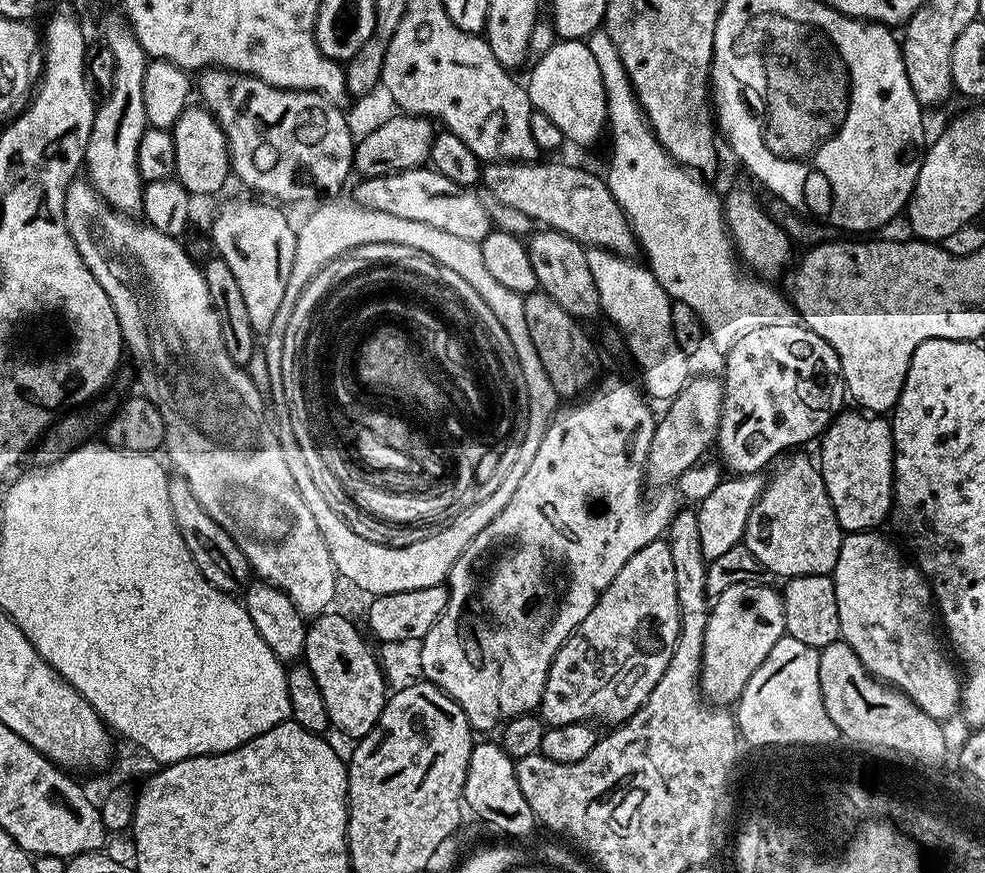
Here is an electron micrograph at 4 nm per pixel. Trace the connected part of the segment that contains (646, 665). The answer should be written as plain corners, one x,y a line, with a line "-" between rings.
661,538
642,546
642,550
638,550
638,554
634,554
622,570
618,570
618,578
606,586
594,610
582,618
558,654
554,654
540,699
540,719
548,726
589,722
596,726
624,724
644,705
646,698
650,698
654,686
658,686
658,678
666,674
679,633
680,611
678,589
674,586
674,557
670,554
667,539

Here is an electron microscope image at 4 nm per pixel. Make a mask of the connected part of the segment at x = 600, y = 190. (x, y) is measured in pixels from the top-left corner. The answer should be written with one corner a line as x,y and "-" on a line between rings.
488,162
482,168
482,188
485,188
505,209
513,208
529,216
537,225
553,232
561,232
589,248
604,248
614,255
635,257
638,252
636,235
614,194
610,194
607,179
595,176
572,164
540,164
541,162

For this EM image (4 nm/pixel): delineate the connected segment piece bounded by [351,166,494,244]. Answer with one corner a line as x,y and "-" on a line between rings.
431,166
364,178
359,183
351,199
369,208
395,214
397,218
410,218
413,222
426,222
426,226
446,230
446,234
455,234
458,238
470,238
475,244
493,231
494,220
488,217
488,208
475,196
475,191
450,182
450,178
442,178

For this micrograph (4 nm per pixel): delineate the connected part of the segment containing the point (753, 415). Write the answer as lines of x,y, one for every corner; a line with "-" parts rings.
803,323
794,326
762,326
762,330
753,330
751,334
745,334
723,360
724,405
716,444
718,452
720,448
719,459
727,471
729,468
729,473
737,476
763,473
763,468
779,452
787,453
799,449
796,447
807,440
815,441
833,419
845,411
846,385
838,354
830,342
818,338
818,334
805,328

